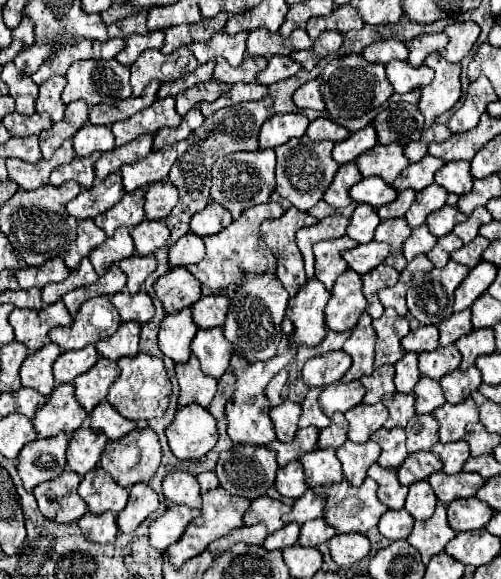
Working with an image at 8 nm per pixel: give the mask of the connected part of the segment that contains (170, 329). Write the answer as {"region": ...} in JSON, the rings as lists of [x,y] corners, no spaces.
{"region":[[[190,309],[166,315],[164,321],[160,323],[160,333],[158,333],[160,351],[174,363],[186,363],[190,357],[190,343],[196,331],[198,327],[192,321]]]}

